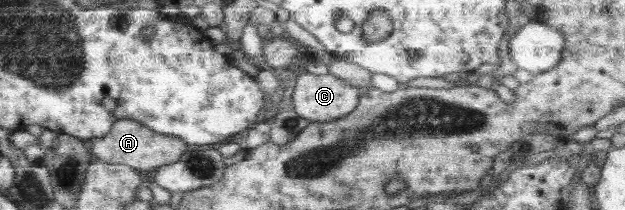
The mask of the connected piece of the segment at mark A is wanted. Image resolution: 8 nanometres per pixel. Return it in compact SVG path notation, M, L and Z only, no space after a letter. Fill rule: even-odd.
M133 120L116 121L111 126L109 133L100 138L92 138L88 142L88 146L97 160L103 160L110 164L125 164L146 176L155 173L158 168L164 167L163 165L171 165L179 161L181 155L188 148L188 144L179 137L161 135L161 133L141 125L139 121Z

